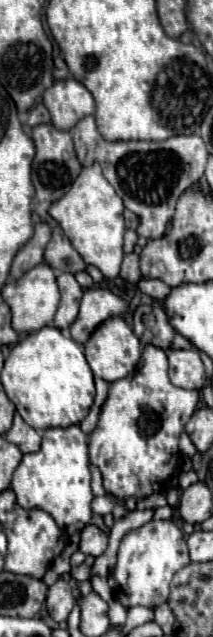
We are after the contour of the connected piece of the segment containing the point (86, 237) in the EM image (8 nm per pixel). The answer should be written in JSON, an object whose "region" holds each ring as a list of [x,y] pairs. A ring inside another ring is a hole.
{"region":[[[98,163],[84,167],[78,179],[72,183],[70,191],[52,203],[48,211],[62,227],[66,237],[70,239],[72,247],[82,255],[88,265],[94,265],[102,271],[106,279],[116,279],[120,273],[120,263],[124,257],[122,243],[124,243],[124,203],[116,195],[114,187],[104,179],[102,169]]]}

